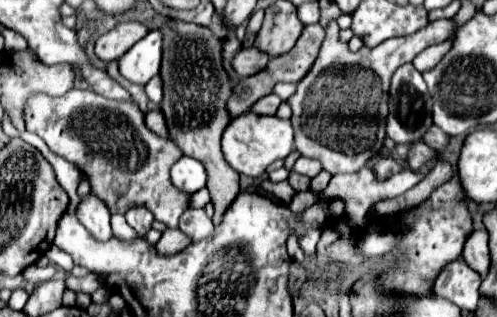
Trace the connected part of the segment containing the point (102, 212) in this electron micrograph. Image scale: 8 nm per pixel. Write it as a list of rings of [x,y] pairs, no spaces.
[[[86,195],[80,199],[78,211],[76,211],[78,221],[94,235],[98,241],[112,239],[112,229],[110,229],[110,211],[104,201],[100,201],[94,195]]]

